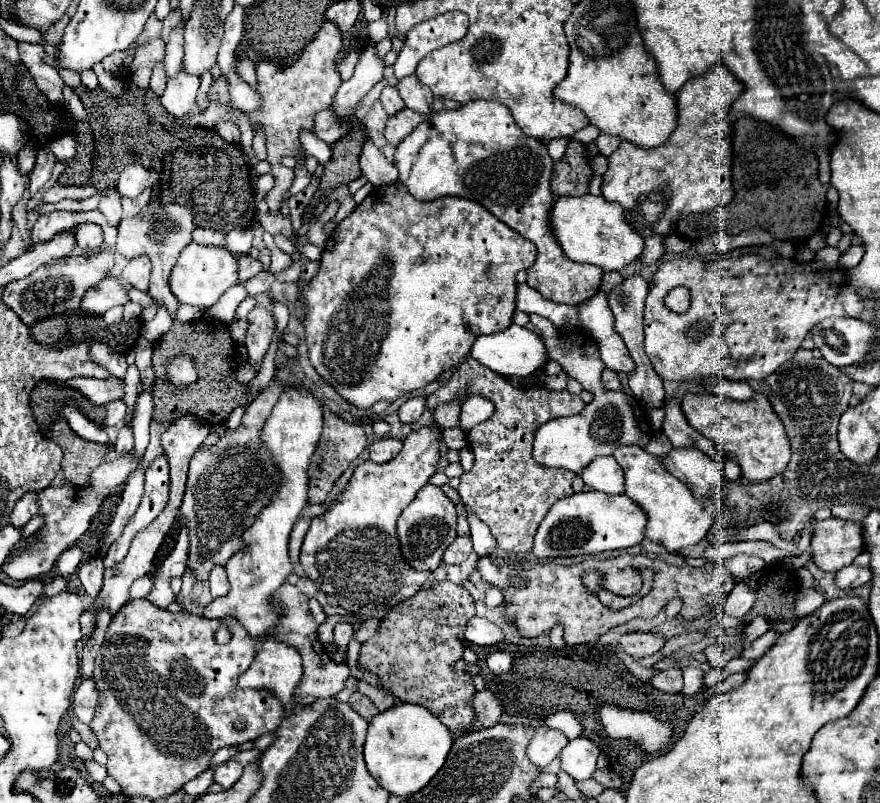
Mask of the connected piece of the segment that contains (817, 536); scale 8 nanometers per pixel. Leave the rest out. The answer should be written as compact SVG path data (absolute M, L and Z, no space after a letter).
M829 517L825 521L811 519L813 533L811 533L811 549L813 549L813 563L817 563L823 571L839 571L853 563L853 559L863 551L863 533L859 531L859 523L843 521Z

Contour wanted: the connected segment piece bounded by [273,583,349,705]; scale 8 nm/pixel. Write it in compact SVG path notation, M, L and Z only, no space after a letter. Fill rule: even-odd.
M285 583L281 587L281 591L277 591L277 595L275 595L275 603L279 603L279 607L283 609L283 619L273 635L277 635L281 641L291 643L303 655L303 679L301 679L301 685L297 691L299 703L307 705L319 697L335 697L345 687L345 681L349 677L349 667L345 663L331 661L331 657L323 649L321 641L317 639L317 623L313 621L313 615L309 611L309 605L307 605L309 599L295 585Z

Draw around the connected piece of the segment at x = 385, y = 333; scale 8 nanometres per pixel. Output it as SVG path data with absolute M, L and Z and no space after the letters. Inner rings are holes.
M403 185L375 187L371 195L363 203L359 203L355 211L349 217L345 217L339 223L339 227L329 235L321 255L319 273L303 289L305 317L301 323L305 327L305 341L309 347L311 365L345 401L349 401L357 409L371 409L377 401L393 403L405 393L429 385L443 371L461 363L469 355L475 337L489 335L511 325L515 313L515 297L517 297L515 275L521 269L529 269L533 261L535 261L535 247L531 247L531 241L519 237L517 231L511 231L503 221L495 219L495 215L491 215L485 207L479 207L479 203L475 201L447 197L447 199L435 199L431 203L419 203L409 195L409 191Z

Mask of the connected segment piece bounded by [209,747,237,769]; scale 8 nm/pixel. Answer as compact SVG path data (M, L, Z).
M223 747L223 749L215 751L215 755L211 757L211 763L209 763L209 769L215 769L219 763L225 763L235 753L237 753L237 747Z

